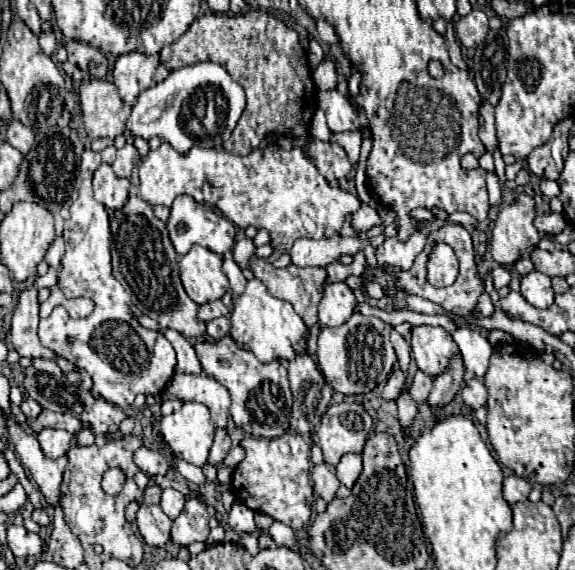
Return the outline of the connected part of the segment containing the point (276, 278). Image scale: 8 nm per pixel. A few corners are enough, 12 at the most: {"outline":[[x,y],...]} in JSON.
{"outline":[[250,257],[254,277],[270,295],[292,303],[306,323],[318,323],[324,267],[278,269]]}

